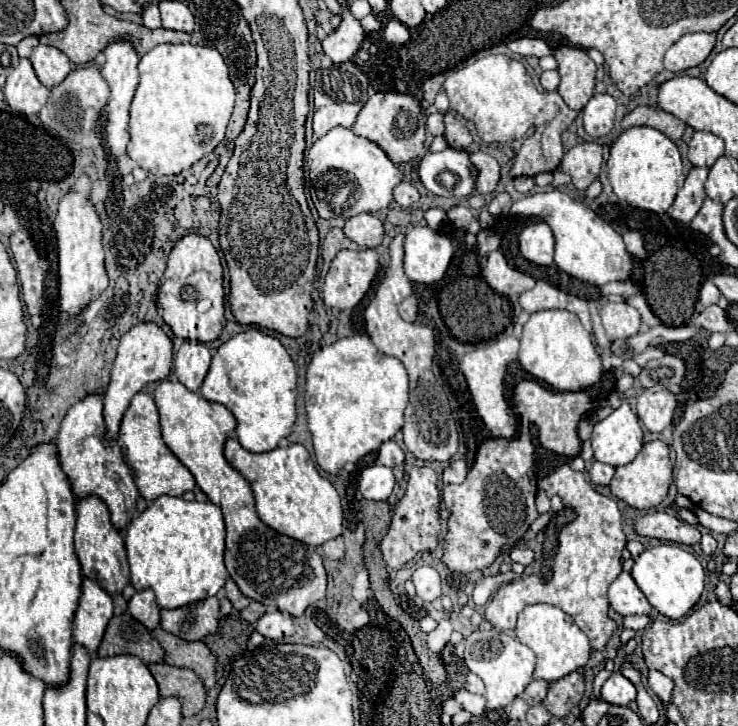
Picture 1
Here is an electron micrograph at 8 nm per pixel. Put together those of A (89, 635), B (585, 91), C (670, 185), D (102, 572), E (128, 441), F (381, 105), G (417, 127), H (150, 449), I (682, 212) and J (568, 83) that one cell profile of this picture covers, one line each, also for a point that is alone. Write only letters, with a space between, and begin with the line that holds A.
A
B J
C
D
E H
F G
I

